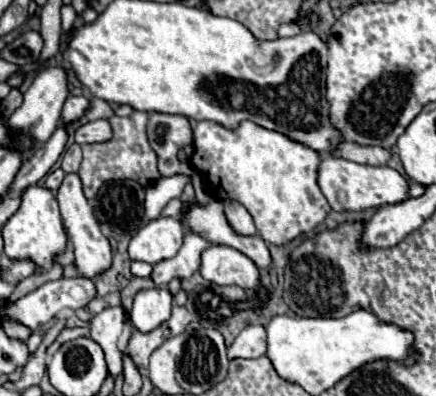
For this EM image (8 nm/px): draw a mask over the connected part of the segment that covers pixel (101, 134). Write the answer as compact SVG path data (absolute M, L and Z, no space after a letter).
M99 119L99 121L91 121L83 127L79 127L75 131L75 141L79 145L87 145L87 143L105 143L113 139L113 129L109 127L107 121Z

